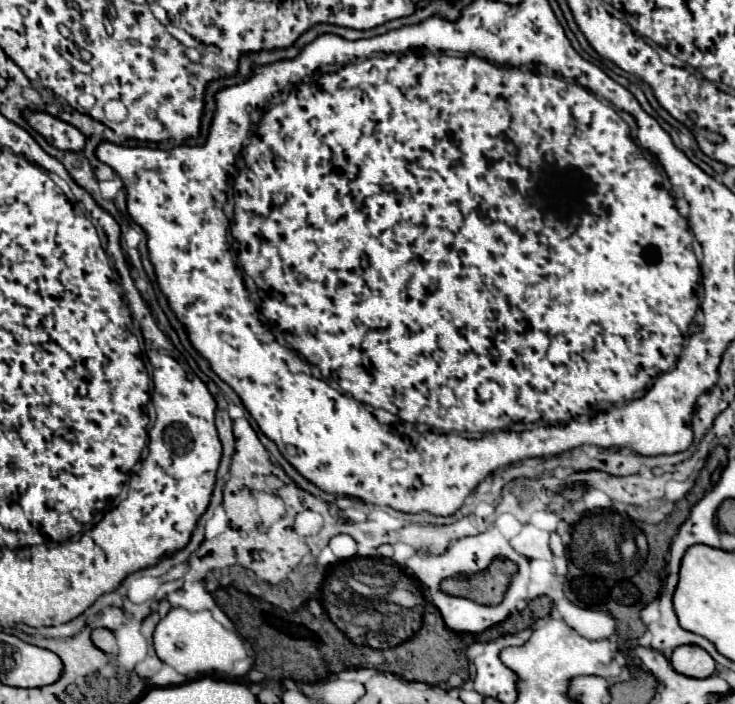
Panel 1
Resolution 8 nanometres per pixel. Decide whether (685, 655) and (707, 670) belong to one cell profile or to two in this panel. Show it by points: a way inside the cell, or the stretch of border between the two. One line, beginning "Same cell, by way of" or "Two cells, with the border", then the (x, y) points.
Same cell, by way of (692, 670)

